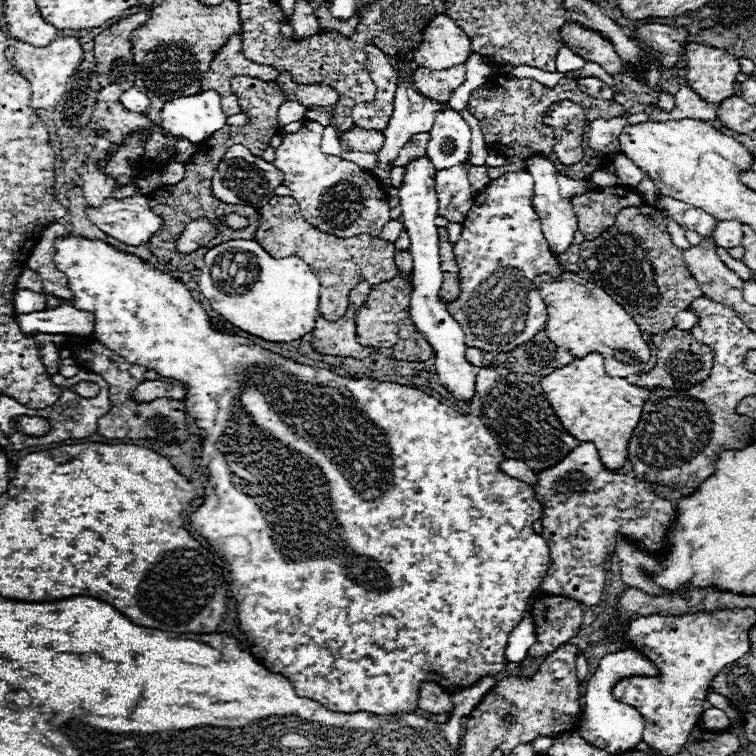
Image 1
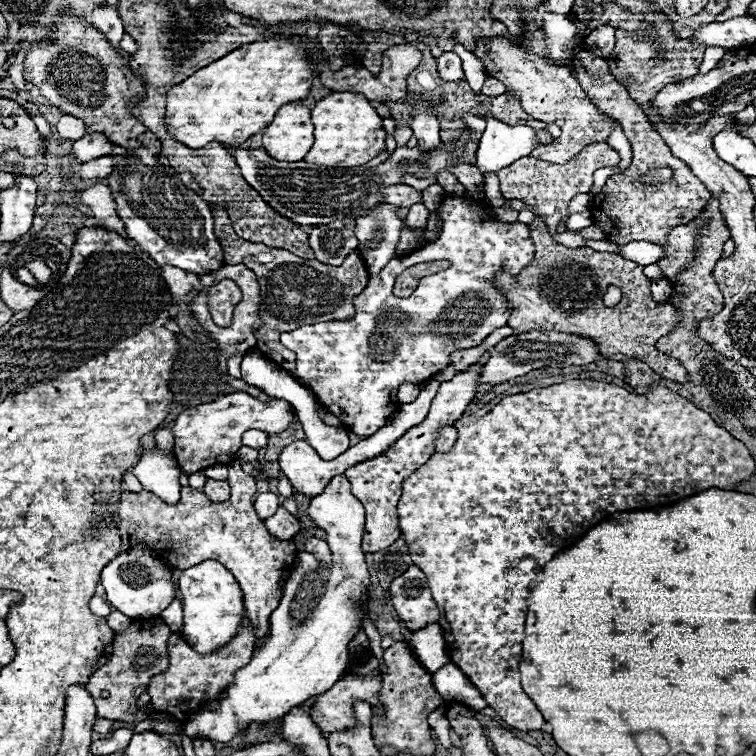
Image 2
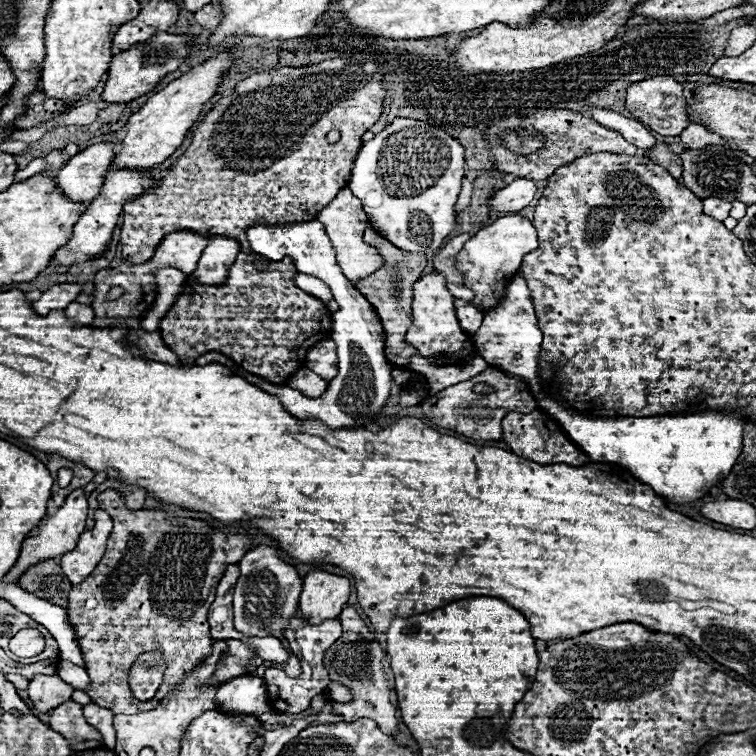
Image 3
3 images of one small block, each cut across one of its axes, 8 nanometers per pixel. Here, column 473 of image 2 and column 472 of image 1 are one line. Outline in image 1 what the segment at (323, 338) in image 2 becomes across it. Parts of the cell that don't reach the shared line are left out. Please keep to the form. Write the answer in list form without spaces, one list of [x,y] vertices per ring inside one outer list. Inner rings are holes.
[[[526,170],[506,172],[476,194],[462,222],[460,240],[454,244],[460,296],[458,300],[446,302],[446,310],[460,322],[466,342],[472,348],[492,354],[508,352],[544,330],[546,304],[528,302],[528,292],[536,290],[534,276],[558,276],[562,268],[542,234],[540,218],[532,206],[532,188],[534,180]]]

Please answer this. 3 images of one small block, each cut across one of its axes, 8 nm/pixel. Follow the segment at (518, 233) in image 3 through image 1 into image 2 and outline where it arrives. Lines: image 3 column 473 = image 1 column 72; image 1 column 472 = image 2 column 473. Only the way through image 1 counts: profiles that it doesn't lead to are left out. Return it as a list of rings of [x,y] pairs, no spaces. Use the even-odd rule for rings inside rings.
[[[568,380],[562,384],[554,384],[548,388],[534,388],[524,394],[512,394],[504,398],[498,406],[492,408],[486,416],[462,416],[456,420],[456,430],[458,430],[458,440],[456,446],[440,454],[436,452],[424,466],[424,470],[416,470],[410,478],[404,480],[404,492],[398,502],[398,516],[400,516],[400,530],[406,538],[408,552],[414,560],[416,566],[426,574],[432,598],[438,604],[438,610],[442,614],[442,622],[438,622],[444,628],[444,634],[448,638],[446,646],[450,652],[450,658],[454,664],[462,668],[462,672],[470,678],[470,682],[482,692],[484,700],[488,706],[510,726],[518,730],[540,730],[544,724],[544,716],[540,710],[534,706],[534,702],[526,696],[526,692],[520,686],[520,672],[518,672],[518,662],[520,654],[512,652],[522,652],[522,638],[524,638],[524,622],[526,622],[526,610],[528,610],[528,592],[532,584],[526,584],[532,576],[526,576],[532,570],[542,568],[548,560],[552,560],[554,554],[560,550],[566,550],[572,546],[576,540],[580,540],[590,528],[596,524],[612,518],[618,512],[634,512],[634,510],[656,510],[664,506],[674,506],[676,502],[690,498],[692,494],[700,494],[708,488],[722,488],[722,490],[734,490],[738,482],[748,480],[754,474],[754,460],[748,452],[748,448],[734,438],[730,432],[720,428],[710,414],[704,410],[696,408],[692,402],[686,398],[678,396],[676,392],[654,384],[652,392],[646,396],[640,394],[630,394],[624,388],[608,382],[598,382],[598,380]]]

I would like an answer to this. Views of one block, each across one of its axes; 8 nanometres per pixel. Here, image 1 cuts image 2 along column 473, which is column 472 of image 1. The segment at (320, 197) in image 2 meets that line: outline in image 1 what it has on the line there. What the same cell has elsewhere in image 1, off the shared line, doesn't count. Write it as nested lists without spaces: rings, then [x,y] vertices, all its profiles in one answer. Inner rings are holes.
[[[468,166],[468,180],[472,190],[484,190],[484,186],[490,184],[490,178],[484,166]]]

